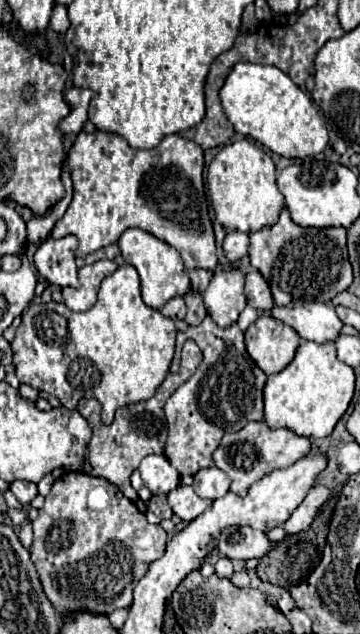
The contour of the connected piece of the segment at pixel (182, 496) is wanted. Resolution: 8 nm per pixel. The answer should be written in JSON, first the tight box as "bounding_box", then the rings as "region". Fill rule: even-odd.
{"bounding_box":[167,484,211,522],"region":[[[183,484],[177,486],[175,490],[171,490],[167,494],[167,498],[169,498],[169,506],[171,506],[173,514],[179,516],[183,522],[195,520],[211,506],[211,500],[199,498],[191,486],[183,486]]]}

